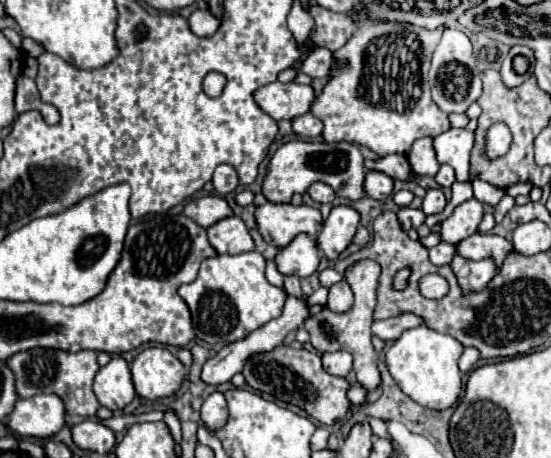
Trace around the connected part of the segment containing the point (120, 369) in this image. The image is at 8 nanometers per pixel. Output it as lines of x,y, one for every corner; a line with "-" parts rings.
112,356
110,364
100,368
100,372
94,378
94,394
100,406
112,412
124,410
136,398
136,392
132,388
130,368
124,358

